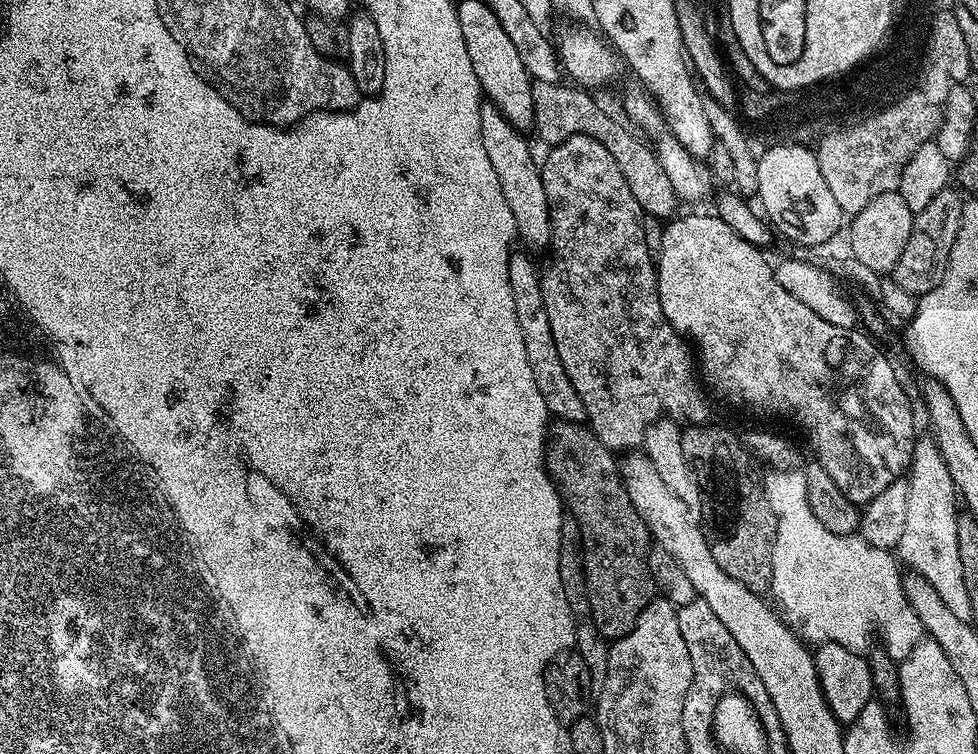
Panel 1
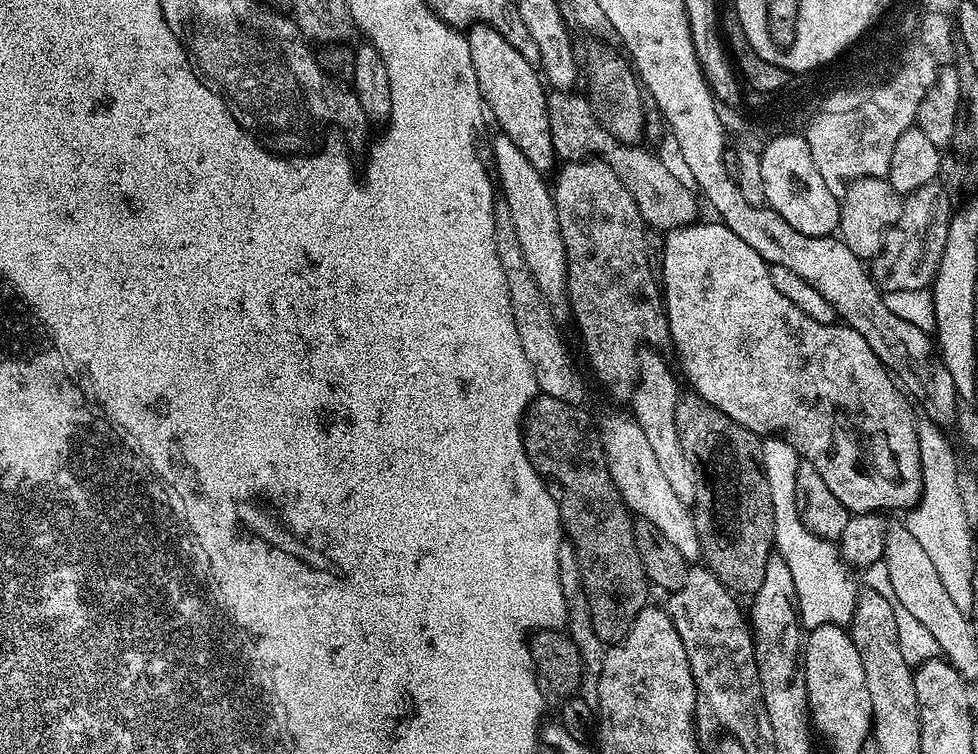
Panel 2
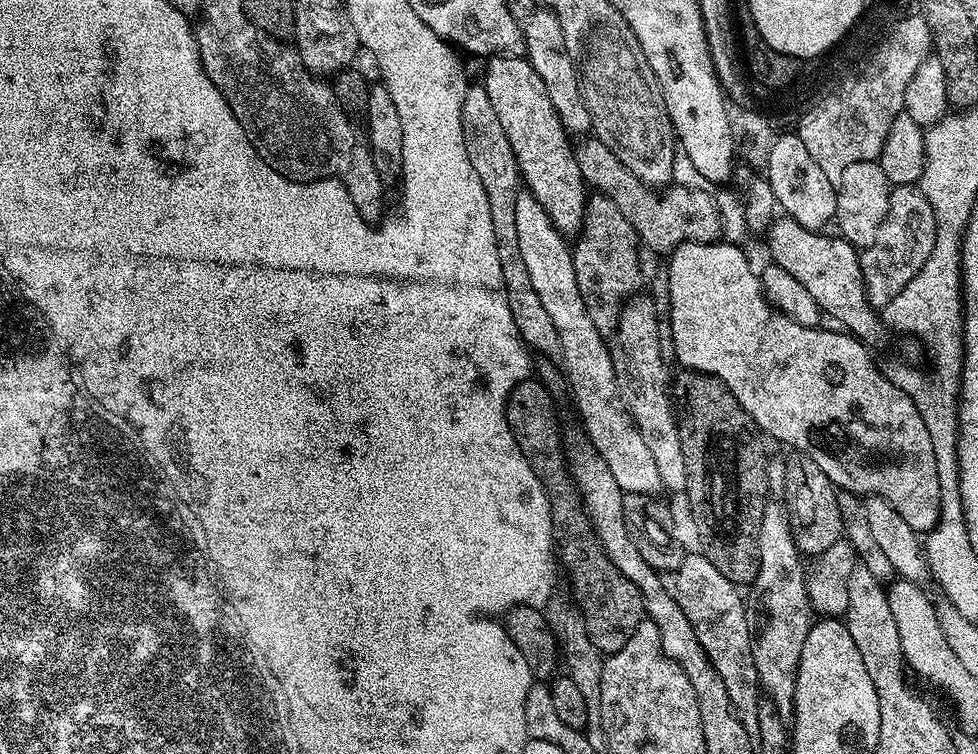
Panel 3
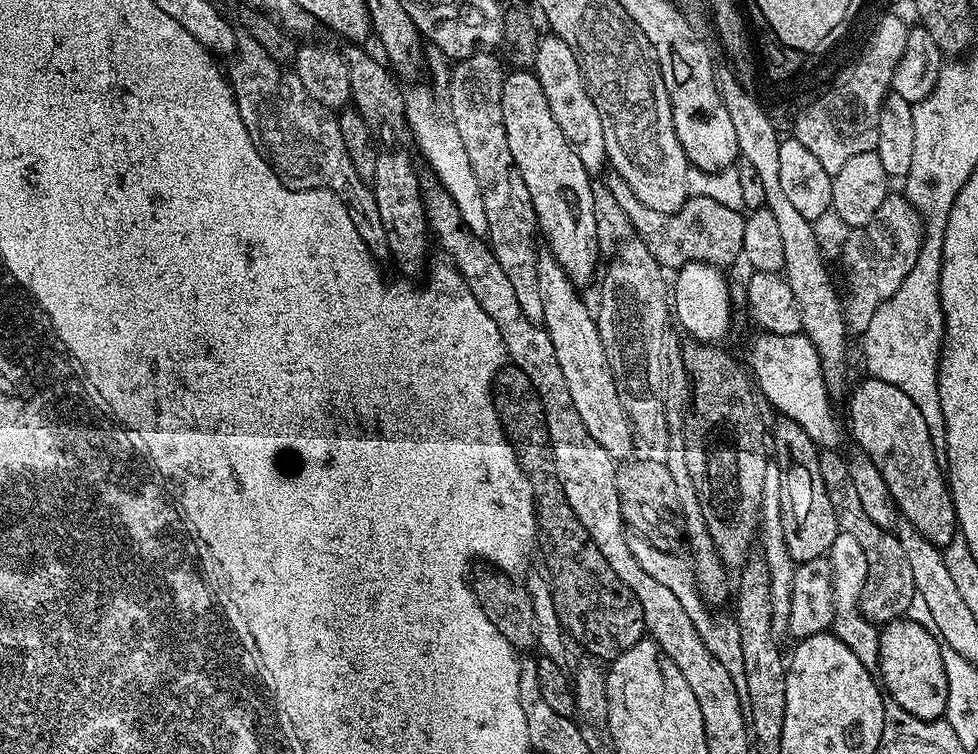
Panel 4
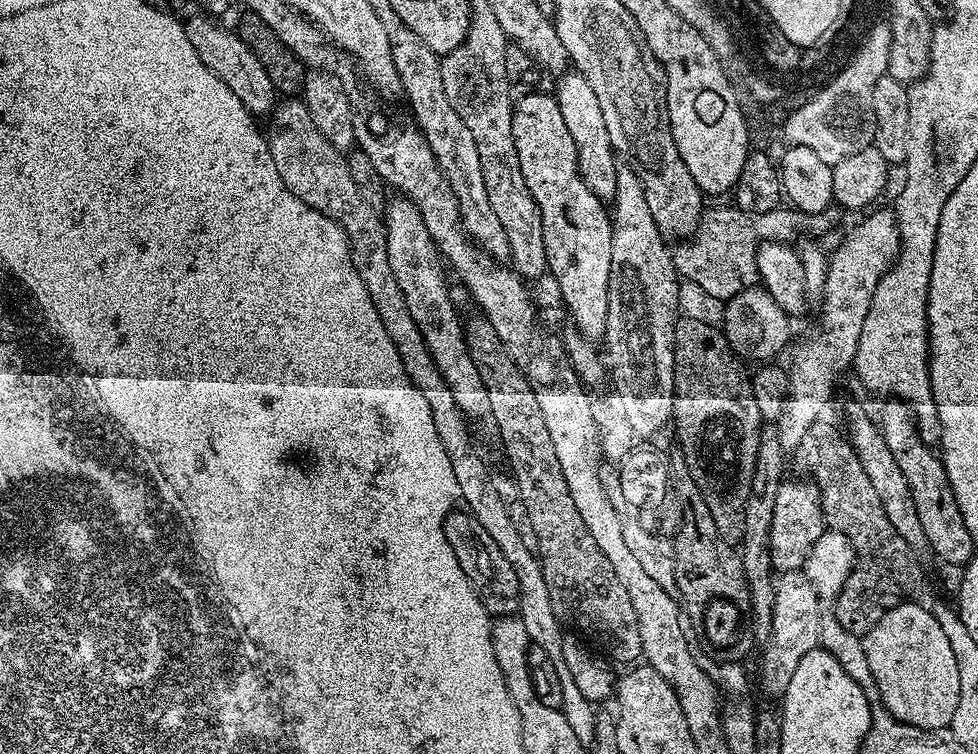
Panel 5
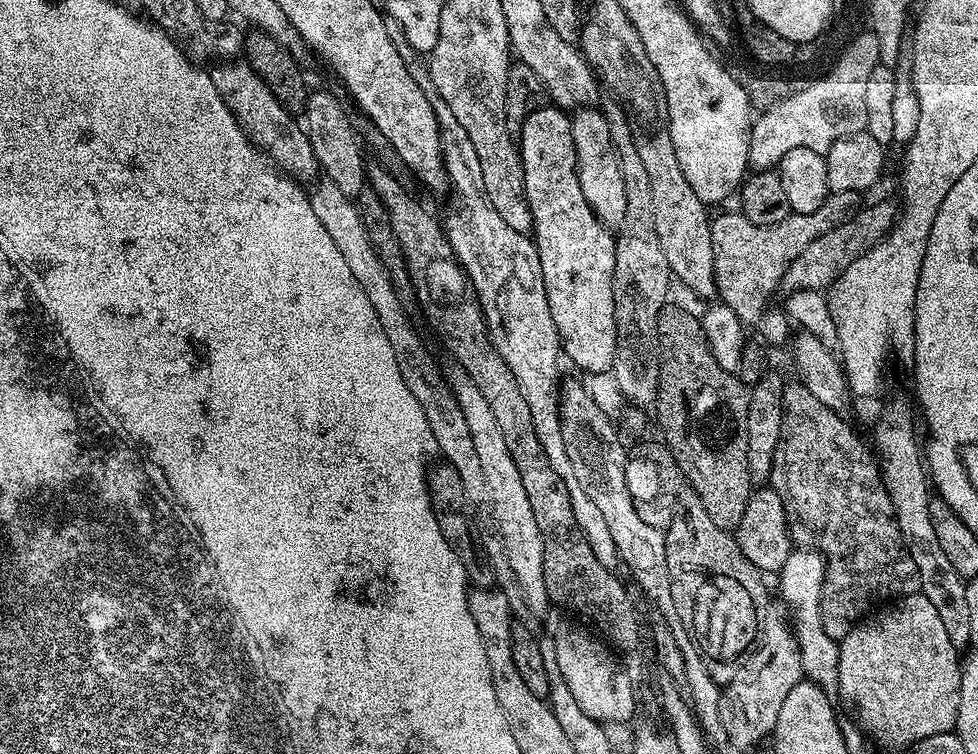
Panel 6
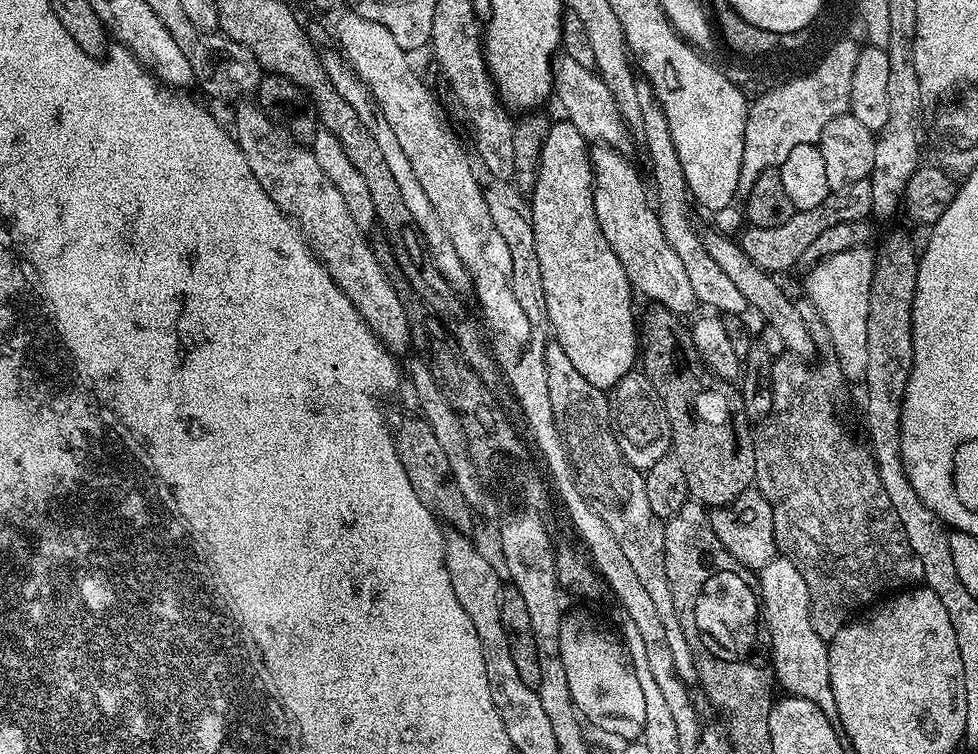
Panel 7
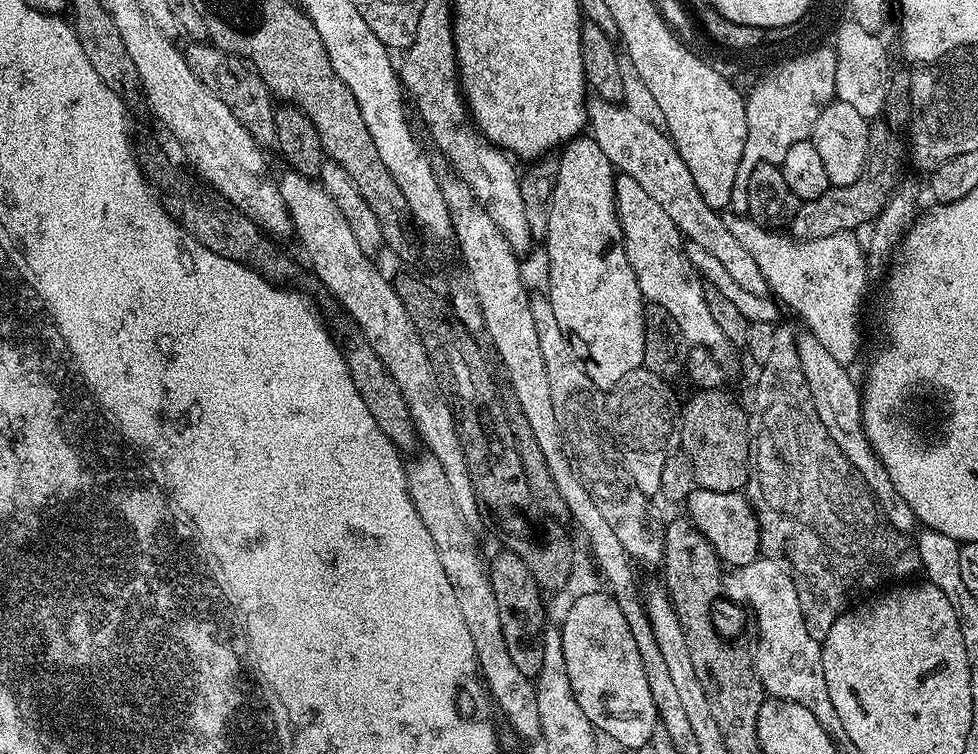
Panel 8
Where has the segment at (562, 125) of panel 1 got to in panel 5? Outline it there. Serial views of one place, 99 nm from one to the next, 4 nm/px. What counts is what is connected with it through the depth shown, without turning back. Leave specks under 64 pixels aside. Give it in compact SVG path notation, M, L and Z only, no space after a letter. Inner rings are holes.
M788 206L775 208L766 214L747 216L741 208L705 207L700 214L696 232L687 237L677 248L671 249L672 261L676 267L677 276L697 284L708 296L713 296L719 302L727 302L732 297L743 292L745 288L757 283L755 254L764 241L791 241L795 232L813 232L813 237L820 238L823 232L828 232L840 220L842 215L839 207L833 206L805 214ZM688 279L688 280L687 280Z

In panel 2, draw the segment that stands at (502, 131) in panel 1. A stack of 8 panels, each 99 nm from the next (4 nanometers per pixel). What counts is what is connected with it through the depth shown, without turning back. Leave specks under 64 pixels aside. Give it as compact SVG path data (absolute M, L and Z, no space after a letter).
M496 134L492 140L492 158L496 162L494 164L494 176L498 181L499 191L502 193L502 199L506 202L506 206L510 206L510 218L514 222L514 234L518 234L518 243L522 245L522 258L526 258L526 266L530 266L530 274L534 278L534 282L538 282L538 290L542 290L542 294L546 298L548 307L553 310L560 310L568 303L568 275L566 274L566 246L562 242L562 230L558 226L558 214L556 213L556 203L552 201L552 190L545 173L534 170L534 166L530 166L530 162L526 159L526 154L522 154L522 150L518 150L518 146L514 146L514 142L510 142L510 138L506 138L503 134Z

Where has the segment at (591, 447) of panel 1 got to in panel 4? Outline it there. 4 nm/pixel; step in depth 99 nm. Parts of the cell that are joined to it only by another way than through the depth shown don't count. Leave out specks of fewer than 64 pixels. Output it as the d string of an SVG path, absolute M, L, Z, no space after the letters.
M505 366L496 375L494 395L506 438L534 490L535 543L538 556L540 552L544 559L543 571L551 583L554 608L561 626L573 641L576 639L580 643L577 645L583 651L618 659L630 650L630 646L645 639L642 606L638 598L634 598L634 590L630 590L630 586L626 586L626 582L610 570L610 562L602 558L598 546L594 546L594 538L586 534L586 526L578 522L574 510L570 510L570 502L566 502L566 494L562 494L562 482L558 482L552 461L546 414L530 378L526 378L526 374L515 366Z

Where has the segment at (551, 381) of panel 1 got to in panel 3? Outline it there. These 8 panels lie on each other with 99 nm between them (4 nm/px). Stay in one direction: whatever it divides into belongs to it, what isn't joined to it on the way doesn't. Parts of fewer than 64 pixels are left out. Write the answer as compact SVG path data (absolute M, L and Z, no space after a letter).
M470 86L464 91L462 134L466 142L466 154L470 154L470 166L474 166L478 179L482 181L486 202L490 202L490 222L494 222L494 242L498 250L498 262L502 266L506 302L510 302L510 314L514 314L514 326L518 326L518 334L533 353L541 352L544 358L559 357L558 330L554 330L554 321L548 317L542 301L538 299L538 293L530 282L530 273L526 271L526 262L522 262L522 254L518 250L515 203L522 188L520 171L514 150L510 150L510 138L506 138L506 130L502 130L502 121L498 119L498 113L490 103L490 94L486 94L483 86Z

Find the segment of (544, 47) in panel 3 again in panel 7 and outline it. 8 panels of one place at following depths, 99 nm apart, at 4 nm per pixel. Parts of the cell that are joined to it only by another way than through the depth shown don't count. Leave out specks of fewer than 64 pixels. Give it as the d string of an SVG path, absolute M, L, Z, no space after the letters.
M593 143L590 155L592 201L598 226L610 242L614 254L618 254L618 262L622 262L628 281L639 295L641 292L645 296L645 301L666 306L681 318L687 317L687 312L698 308L694 286L690 286L690 278L678 254L674 254L670 242L666 242L666 234L662 234L660 219L656 217L649 189L648 192L644 189L639 170L624 157L625 153L621 149L608 144Z

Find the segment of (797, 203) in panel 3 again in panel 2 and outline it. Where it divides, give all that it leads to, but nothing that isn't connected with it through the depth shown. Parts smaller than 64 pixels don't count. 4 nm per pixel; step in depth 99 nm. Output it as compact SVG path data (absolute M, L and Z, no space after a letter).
M803 135L773 136L760 153L760 160L767 207L772 207L783 223L807 236L830 236L839 229L840 200L837 193L826 186L822 174L818 174L814 154L810 154L810 146Z

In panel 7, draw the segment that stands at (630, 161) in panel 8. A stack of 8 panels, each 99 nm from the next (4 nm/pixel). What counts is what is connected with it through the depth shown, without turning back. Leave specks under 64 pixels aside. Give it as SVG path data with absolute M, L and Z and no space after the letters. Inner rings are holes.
M561 55L554 64L554 96L564 107L563 115L584 135L584 139L597 144L608 144L612 148L627 149L630 133L628 124L610 94L610 86L593 69L582 66L574 58ZM709 230L703 233L702 239L706 250L714 262L718 262L718 266L722 271L730 277L730 282L734 282L734 286L738 286L738 290L742 293L742 298L746 298L748 308L756 311L765 321L767 327L778 330L778 334L782 334L782 342L785 349L789 353L803 358L812 358L816 356L815 338L812 336L811 330L805 317L801 315L799 307L780 289L780 284L775 275L758 267L755 262L740 249L739 243L731 235L715 230Z

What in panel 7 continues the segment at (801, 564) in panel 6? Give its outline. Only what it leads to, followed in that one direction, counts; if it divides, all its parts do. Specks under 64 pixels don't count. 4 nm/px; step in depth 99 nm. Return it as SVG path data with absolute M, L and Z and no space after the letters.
M777 558L759 569L760 602L762 620L766 625L766 636L772 639L772 668L776 671L776 680L789 696L806 698L826 714L826 718L838 721L838 710L834 706L834 690L830 686L830 662L828 661L828 645L818 634L814 634L814 626L810 622L810 590L806 590L806 578L798 570L798 566L787 558Z

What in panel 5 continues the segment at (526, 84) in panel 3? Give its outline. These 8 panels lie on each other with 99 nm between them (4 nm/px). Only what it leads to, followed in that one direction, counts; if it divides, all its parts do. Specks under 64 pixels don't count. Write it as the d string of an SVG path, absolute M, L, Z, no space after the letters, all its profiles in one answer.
M532 90L515 101L512 109L512 129L514 130L514 150L518 150L518 166L522 166L522 178L538 202L542 214L542 238L546 246L548 259L547 271L552 272L552 280L572 315L578 331L591 342L603 341L606 330L606 306L610 290L610 238L612 237L612 217L605 201L600 200L586 186L578 170L578 150L574 138L570 138L570 129L558 110L555 95L548 96L541 90Z

